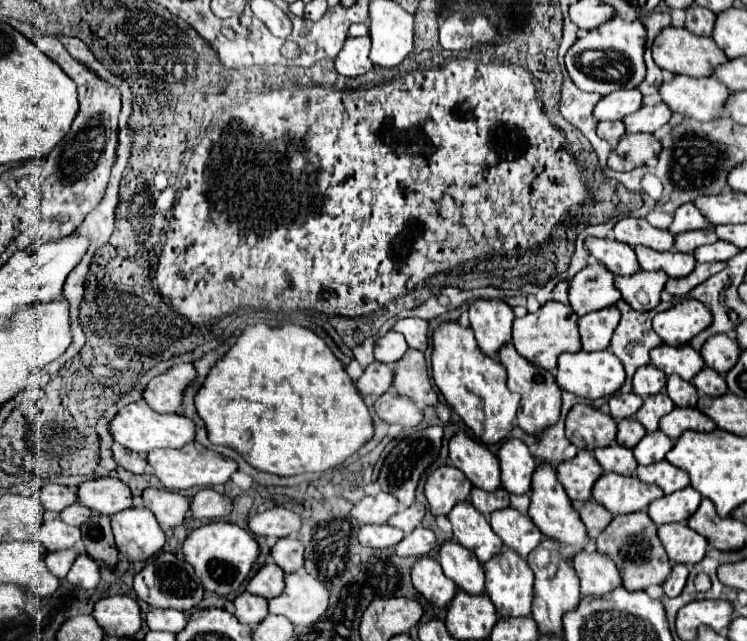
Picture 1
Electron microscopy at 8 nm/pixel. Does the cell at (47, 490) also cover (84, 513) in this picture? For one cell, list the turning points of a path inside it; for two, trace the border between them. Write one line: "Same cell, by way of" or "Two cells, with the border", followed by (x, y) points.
Two cells, with the border (57, 515), (58, 513), (60, 513), (60, 511), (65, 510), (66, 507), (69, 507), (70, 505), (73, 505), (77, 502)

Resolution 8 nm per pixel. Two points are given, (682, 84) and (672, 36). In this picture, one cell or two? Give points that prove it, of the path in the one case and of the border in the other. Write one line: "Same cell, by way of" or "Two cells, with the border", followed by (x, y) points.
Two cells, with the border (675, 74), (689, 75), (690, 77), (705, 77), (712, 75)

